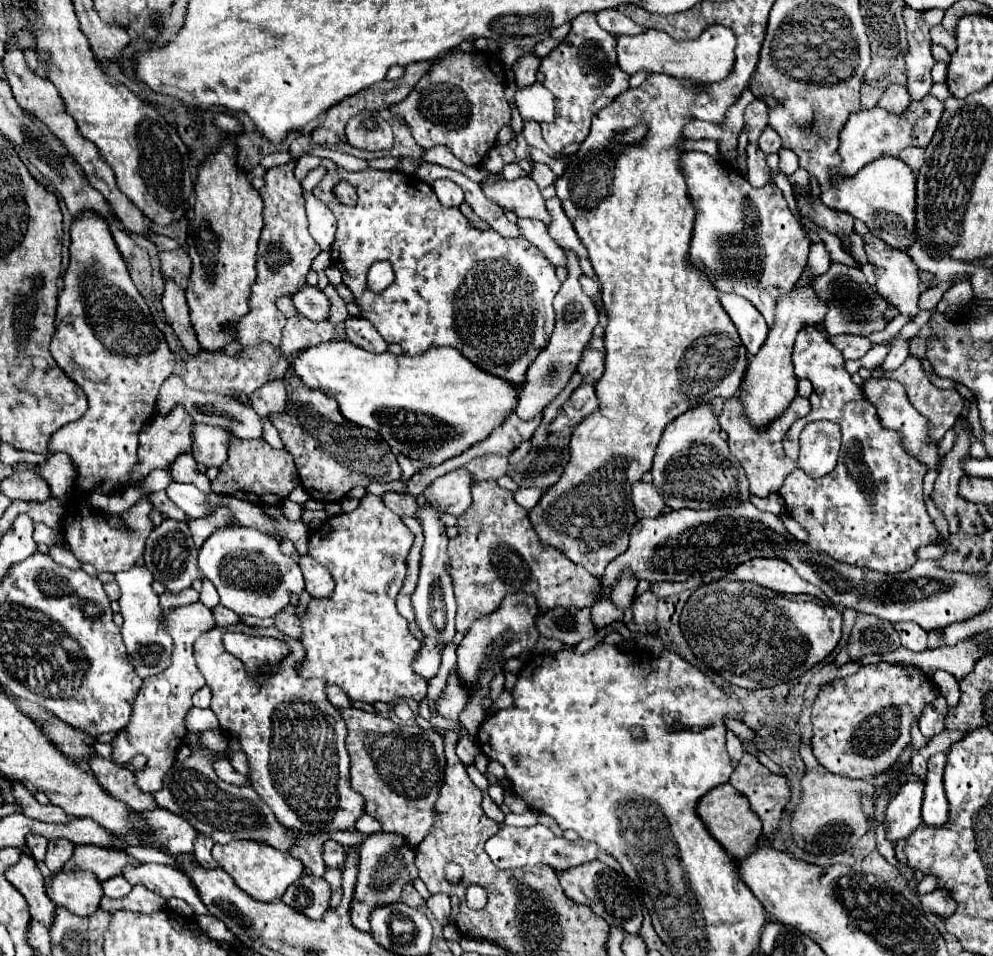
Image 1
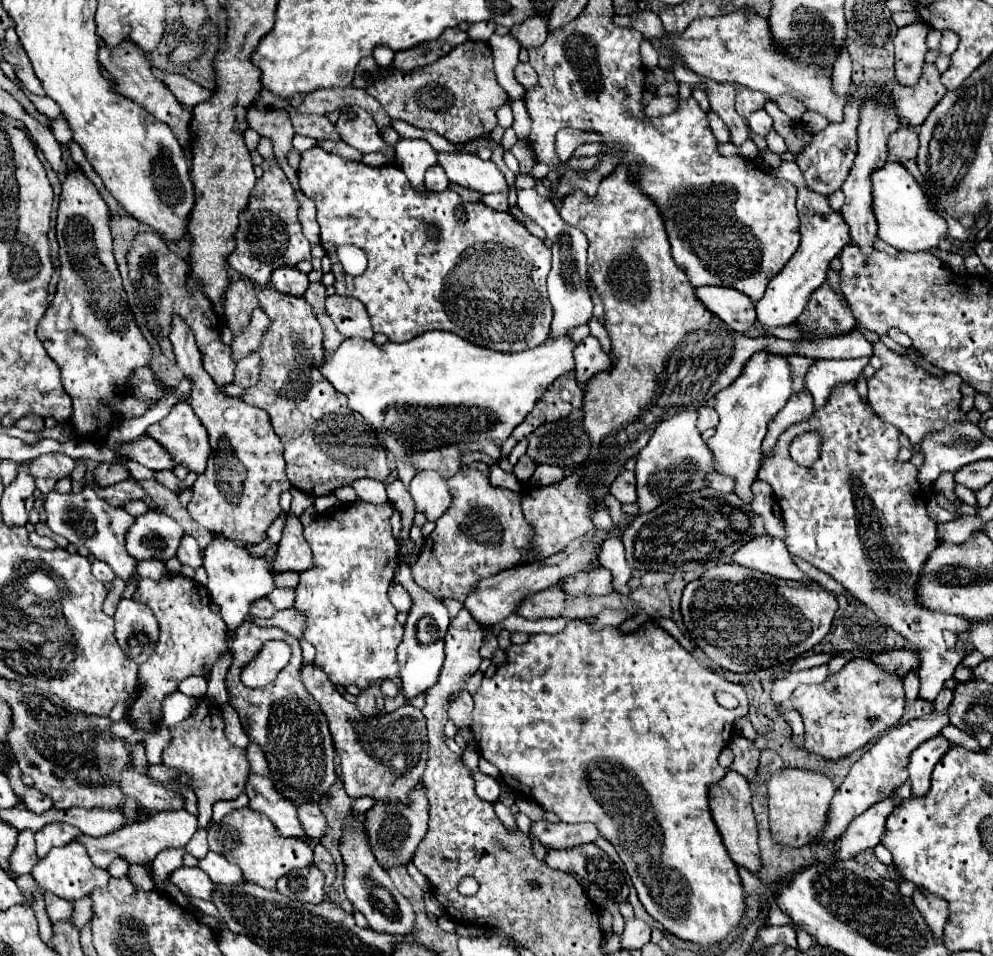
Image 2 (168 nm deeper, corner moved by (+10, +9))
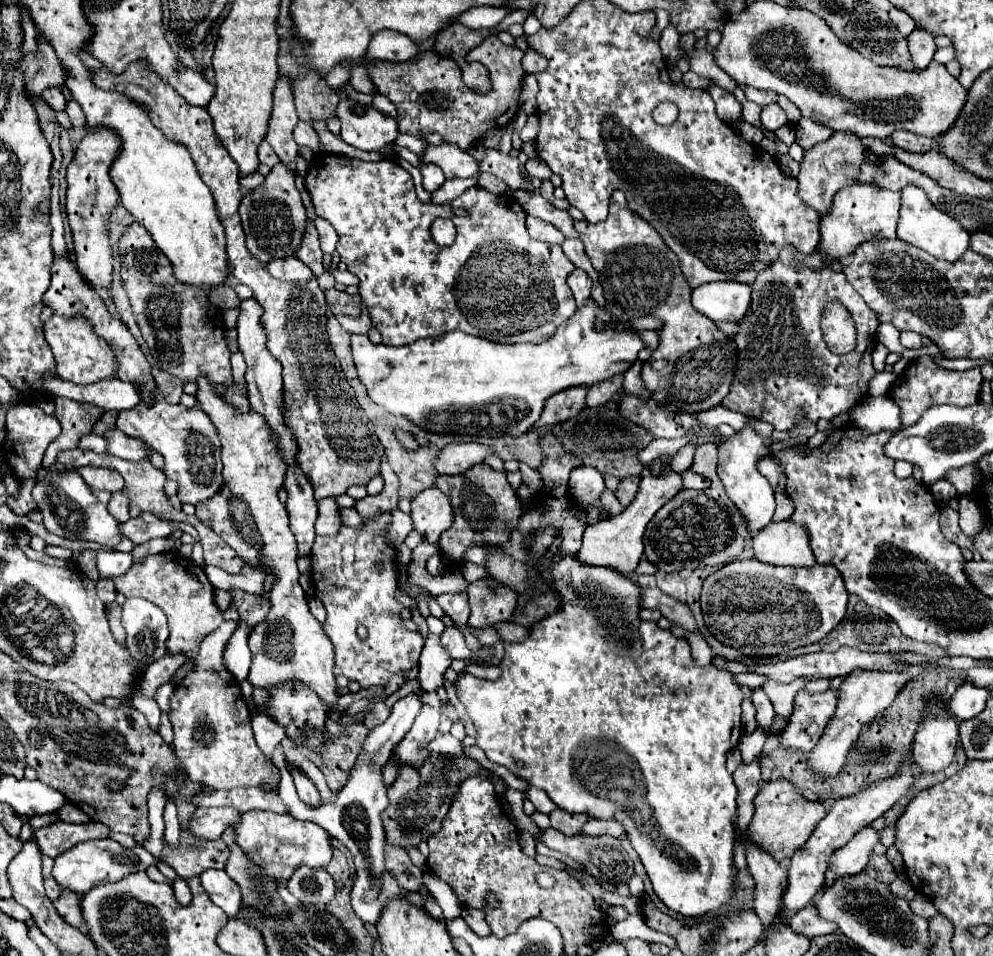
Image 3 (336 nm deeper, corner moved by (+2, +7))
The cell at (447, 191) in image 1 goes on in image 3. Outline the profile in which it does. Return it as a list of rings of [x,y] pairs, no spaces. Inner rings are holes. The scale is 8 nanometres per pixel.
[[[422,165],[420,173],[422,173],[422,185],[424,185],[424,189],[428,193],[440,189],[440,185],[446,181],[446,177],[440,171],[440,167],[436,167],[436,165]]]

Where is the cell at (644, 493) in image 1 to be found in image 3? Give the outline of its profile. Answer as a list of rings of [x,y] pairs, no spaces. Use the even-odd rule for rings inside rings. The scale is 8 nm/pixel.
[[[624,477],[616,489],[616,499],[628,507],[632,503],[632,499],[636,497],[636,491],[638,491],[638,483],[640,483],[640,477]]]

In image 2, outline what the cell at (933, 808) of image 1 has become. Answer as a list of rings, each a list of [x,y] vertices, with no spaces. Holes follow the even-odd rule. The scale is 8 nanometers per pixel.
[[[938,735],[938,737],[924,741],[924,745],[920,745],[918,749],[912,751],[910,765],[908,765],[910,767],[912,795],[924,797],[930,791],[932,769],[942,759],[942,755],[948,751],[948,747],[950,747],[950,743],[942,735]]]

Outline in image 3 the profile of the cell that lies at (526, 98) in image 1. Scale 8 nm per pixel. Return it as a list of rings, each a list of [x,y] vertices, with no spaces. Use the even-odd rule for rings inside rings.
[[[528,49],[524,59],[522,59],[522,67],[526,73],[540,73],[546,69],[546,65],[548,65],[548,61],[544,59],[544,55],[540,55],[534,49]]]

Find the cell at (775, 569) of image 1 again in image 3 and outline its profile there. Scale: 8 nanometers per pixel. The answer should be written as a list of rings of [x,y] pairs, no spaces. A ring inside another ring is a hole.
[[[792,519],[770,523],[768,527],[760,529],[752,543],[756,559],[770,565],[812,567],[816,563],[806,529]]]

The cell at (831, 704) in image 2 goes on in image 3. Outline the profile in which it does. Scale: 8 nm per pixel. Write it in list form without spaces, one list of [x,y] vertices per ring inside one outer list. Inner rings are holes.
[[[802,689],[796,695],[794,713],[788,719],[786,727],[778,733],[778,741],[782,747],[796,747],[804,753],[812,751],[812,747],[818,743],[820,735],[826,729],[828,717],[834,715],[838,703],[836,691],[824,691],[810,695],[806,689]]]

